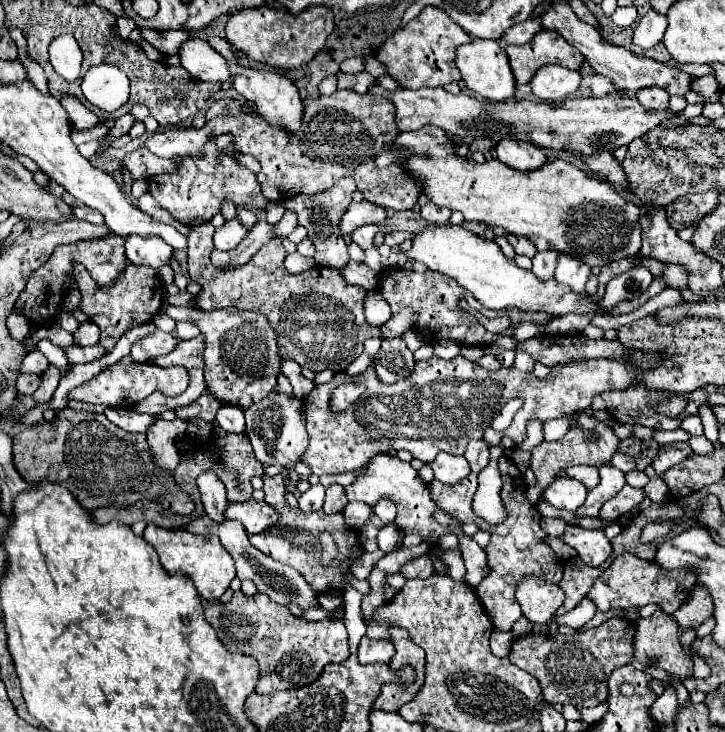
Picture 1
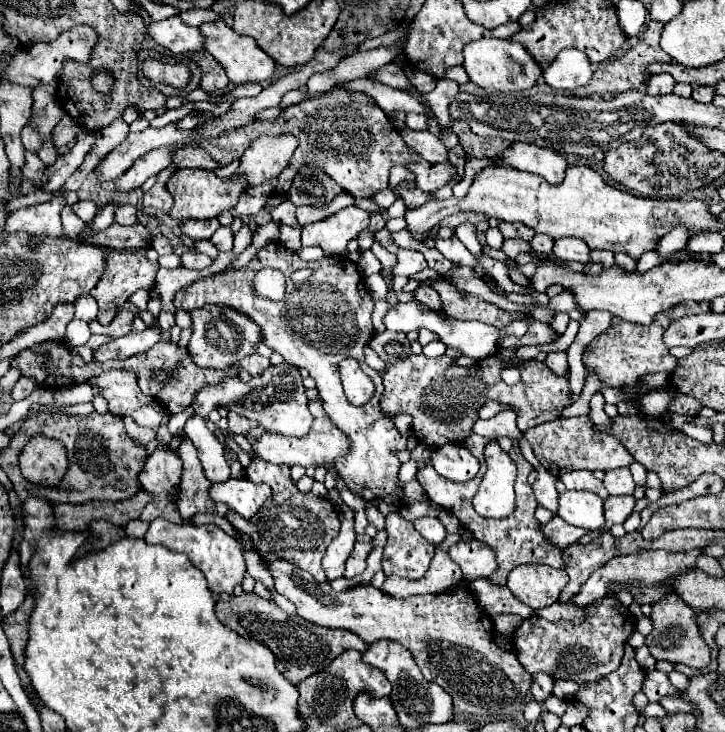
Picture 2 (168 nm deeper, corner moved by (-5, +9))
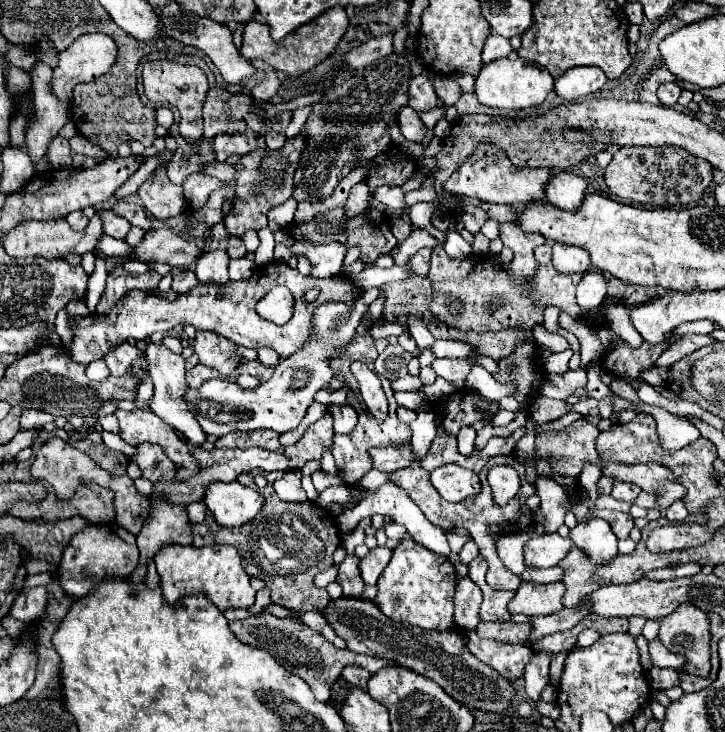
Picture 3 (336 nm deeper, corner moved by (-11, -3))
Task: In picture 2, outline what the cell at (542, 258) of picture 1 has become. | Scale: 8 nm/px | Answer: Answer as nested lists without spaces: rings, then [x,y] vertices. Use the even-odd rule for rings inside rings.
[[[535,234],[533,240],[531,240],[531,246],[535,252],[543,252],[543,254],[549,254],[553,250],[553,238],[545,236],[545,234]]]

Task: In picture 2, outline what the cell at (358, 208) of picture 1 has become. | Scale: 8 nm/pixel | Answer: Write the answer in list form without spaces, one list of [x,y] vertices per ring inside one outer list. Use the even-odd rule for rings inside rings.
[[[349,206],[327,220],[303,226],[301,242],[303,246],[323,248],[325,256],[345,254],[347,242],[357,238],[357,234],[367,226],[369,226],[369,214],[359,206]]]

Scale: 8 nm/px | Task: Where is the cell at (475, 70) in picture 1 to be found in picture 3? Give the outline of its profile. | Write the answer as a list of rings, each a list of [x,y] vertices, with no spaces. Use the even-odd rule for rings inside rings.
[[[499,58],[493,60],[489,64],[483,64],[477,80],[475,80],[475,94],[479,98],[481,104],[493,106],[493,108],[507,108],[507,110],[521,110],[521,108],[529,108],[529,106],[539,106],[545,96],[553,90],[553,76],[523,58]]]

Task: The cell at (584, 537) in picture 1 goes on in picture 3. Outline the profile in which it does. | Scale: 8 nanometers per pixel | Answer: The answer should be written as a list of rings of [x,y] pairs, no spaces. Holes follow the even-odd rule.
[[[541,534],[531,538],[524,546],[524,562],[526,566],[549,568],[559,564],[567,552],[571,552],[575,544],[569,538],[561,538],[559,534]]]

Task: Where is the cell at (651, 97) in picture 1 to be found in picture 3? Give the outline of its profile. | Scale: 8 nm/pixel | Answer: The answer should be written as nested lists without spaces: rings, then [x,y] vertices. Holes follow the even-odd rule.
[[[665,82],[657,90],[657,96],[659,96],[659,100],[661,100],[663,106],[675,106],[679,94],[681,94],[681,88],[675,82]]]

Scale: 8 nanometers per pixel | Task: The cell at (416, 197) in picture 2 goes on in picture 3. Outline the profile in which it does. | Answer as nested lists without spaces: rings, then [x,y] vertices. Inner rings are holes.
[[[383,186],[383,188],[377,188],[375,190],[375,198],[379,202],[383,202],[385,206],[389,208],[395,208],[395,210],[405,210],[407,204],[405,204],[405,194],[399,186]]]

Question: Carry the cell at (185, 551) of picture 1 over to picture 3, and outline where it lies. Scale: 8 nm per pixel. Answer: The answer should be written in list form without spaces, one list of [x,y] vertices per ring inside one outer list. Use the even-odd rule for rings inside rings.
[[[165,544],[155,554],[155,566],[161,576],[163,598],[169,602],[179,600],[183,594],[207,592],[209,600],[221,608],[249,608],[255,602],[255,590],[249,584],[249,574],[241,566],[241,556],[233,546],[221,548],[195,548],[181,544]]]

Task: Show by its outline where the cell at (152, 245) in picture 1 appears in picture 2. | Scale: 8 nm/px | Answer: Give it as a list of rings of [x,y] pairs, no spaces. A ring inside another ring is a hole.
[[[119,206],[115,212],[115,222],[117,224],[135,224],[137,222],[137,208],[133,206]]]

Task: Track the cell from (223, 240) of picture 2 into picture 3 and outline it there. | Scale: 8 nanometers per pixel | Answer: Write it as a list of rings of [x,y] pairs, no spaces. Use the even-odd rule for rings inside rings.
[[[213,248],[213,250],[203,252],[197,260],[197,266],[195,266],[195,274],[197,274],[199,282],[225,284],[229,280],[229,276],[227,276],[229,260],[231,258],[225,248]]]

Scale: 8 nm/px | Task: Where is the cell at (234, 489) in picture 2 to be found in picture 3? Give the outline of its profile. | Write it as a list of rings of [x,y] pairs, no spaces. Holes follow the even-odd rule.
[[[213,482],[203,496],[215,520],[223,526],[243,526],[253,520],[265,504],[265,498],[239,482]]]

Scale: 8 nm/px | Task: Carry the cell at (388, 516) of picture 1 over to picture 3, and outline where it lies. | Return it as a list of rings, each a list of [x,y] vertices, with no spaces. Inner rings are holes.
[[[403,540],[393,550],[391,562],[379,576],[379,592],[375,596],[375,604],[385,616],[393,620],[409,622],[425,630],[443,630],[453,626],[455,580],[455,568],[449,558],[429,552],[415,540]]]

